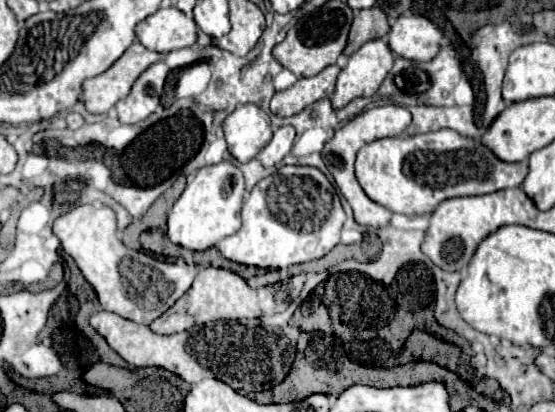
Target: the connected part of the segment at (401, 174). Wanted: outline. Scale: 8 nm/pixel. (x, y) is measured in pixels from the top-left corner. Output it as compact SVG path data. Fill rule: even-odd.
M439 129L413 137L401 135L377 139L359 151L355 163L355 175L365 195L393 211L391 221L385 227L421 231L423 241L431 225L429 217L441 201L519 187L527 171L527 161L503 163L485 149L479 139L471 141L467 137L459 137L453 129Z

